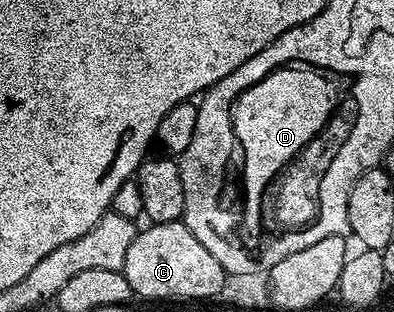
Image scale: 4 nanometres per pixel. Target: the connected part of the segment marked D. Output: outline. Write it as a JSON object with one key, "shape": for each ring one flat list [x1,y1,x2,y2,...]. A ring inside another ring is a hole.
{"shape":[[285,64,285,72,279,74,279,72,273,72,273,68,269,68,269,80,263,80,261,84,253,80,251,92,245,92,245,94,237,92,237,100,233,96,230,97,229,104,226,104,226,115,230,127,229,140,235,140,243,148,243,156,247,156,247,198,216,198,215,203,220,211,228,213,230,219,233,219,234,244,242,251,246,251,249,257,258,259,264,251,272,247,272,244,282,243,289,236,294,236,289,230,289,224,275,218,275,212,267,208,275,186,261,196,263,184,283,164,285,158,301,158,309,150,309,146,329,130,329,126,335,120,345,120,345,118,337,118,337,114,345,108,345,104,358,100,357,84,360,84,360,78,360,73,351,72,349,69,327,66,327,72,317,72,313,76,305,72,295,72,293,64]]}

